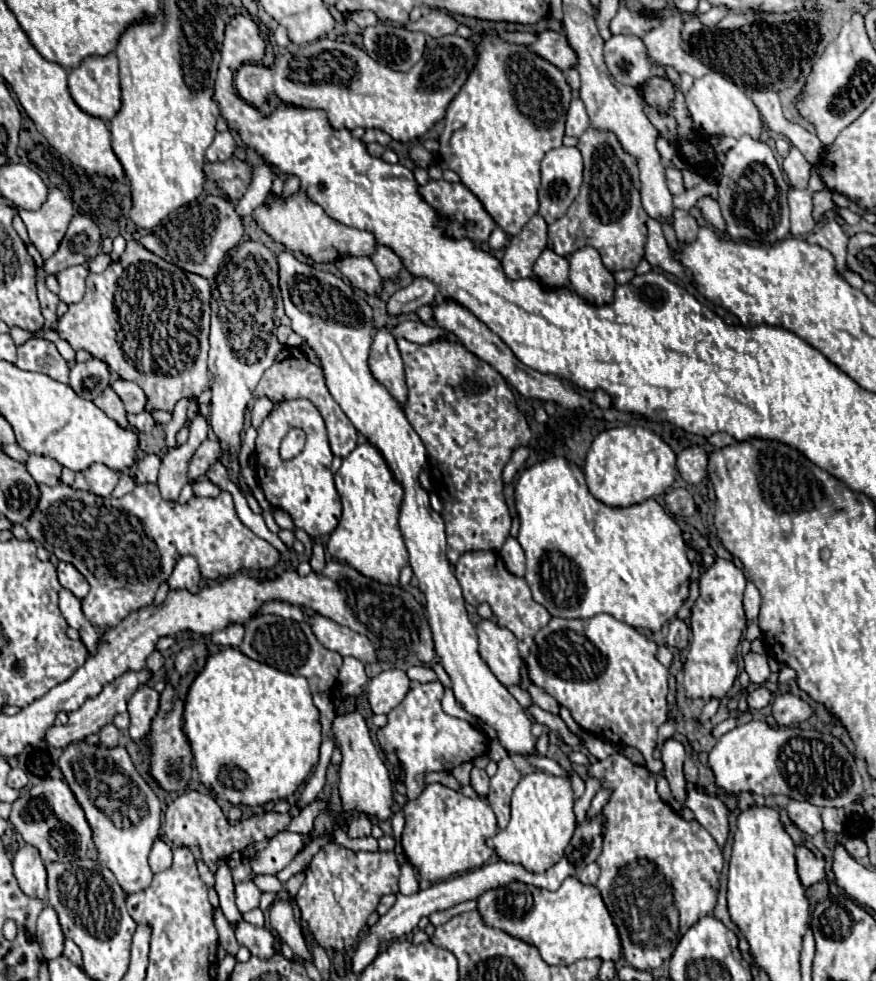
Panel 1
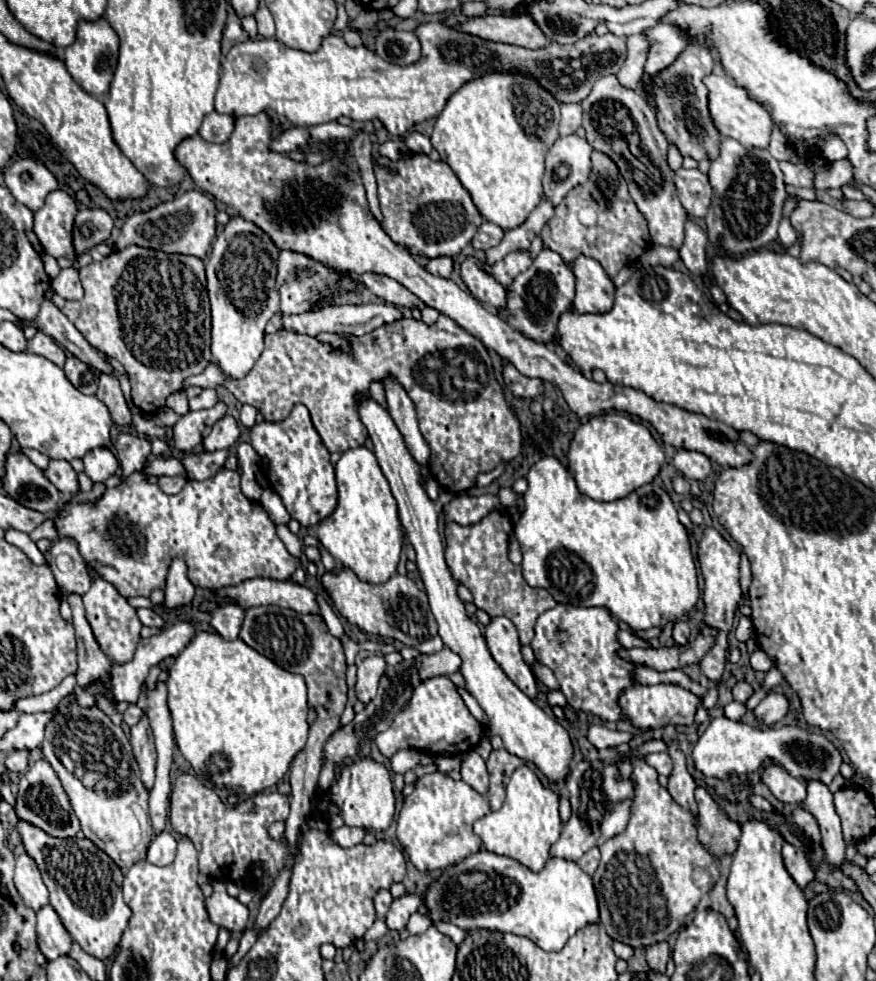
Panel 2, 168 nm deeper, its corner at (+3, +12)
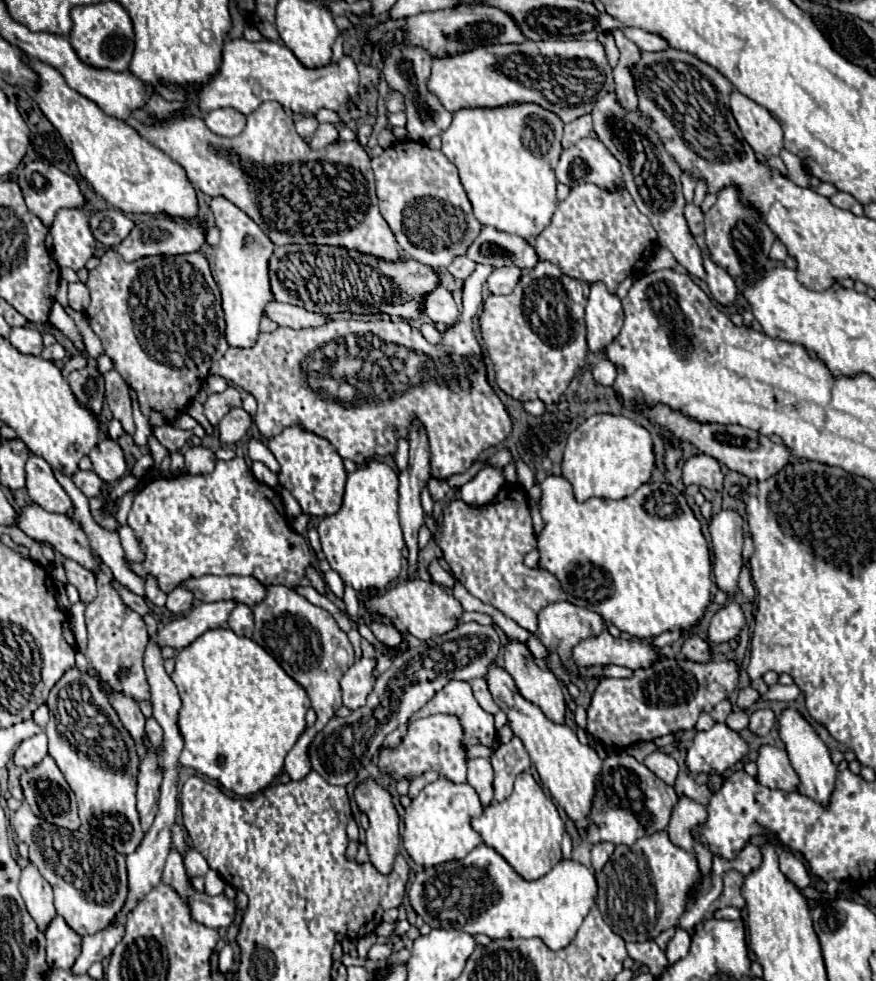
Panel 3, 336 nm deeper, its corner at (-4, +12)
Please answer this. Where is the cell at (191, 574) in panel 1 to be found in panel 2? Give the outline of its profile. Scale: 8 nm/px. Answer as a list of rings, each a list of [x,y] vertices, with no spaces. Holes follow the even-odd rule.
[[[175,558],[169,566],[167,574],[167,588],[165,588],[165,606],[167,608],[181,608],[191,604],[195,596],[195,586],[187,578],[187,566],[183,558]]]

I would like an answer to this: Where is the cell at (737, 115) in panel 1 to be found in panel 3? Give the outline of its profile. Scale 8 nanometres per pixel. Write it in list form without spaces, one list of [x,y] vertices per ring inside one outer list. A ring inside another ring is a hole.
[[[732,90],[730,110],[742,136],[756,154],[770,158],[782,150],[782,126],[766,108],[758,106],[738,90]]]

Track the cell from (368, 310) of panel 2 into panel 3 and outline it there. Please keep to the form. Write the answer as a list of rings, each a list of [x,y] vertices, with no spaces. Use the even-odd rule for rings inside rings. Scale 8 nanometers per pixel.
[[[270,302],[266,308],[266,316],[278,322],[278,326],[288,326],[294,330],[318,328],[330,322],[330,318],[322,312],[308,312],[304,306],[292,306],[292,304],[280,304],[280,302]]]

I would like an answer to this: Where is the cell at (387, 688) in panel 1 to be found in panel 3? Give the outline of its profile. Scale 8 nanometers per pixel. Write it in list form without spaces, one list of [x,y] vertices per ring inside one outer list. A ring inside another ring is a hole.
[[[360,658],[344,674],[340,686],[344,694],[344,706],[348,706],[350,710],[358,710],[366,704],[366,698],[372,692],[376,682],[376,678],[372,676],[374,666],[376,666],[374,658]]]

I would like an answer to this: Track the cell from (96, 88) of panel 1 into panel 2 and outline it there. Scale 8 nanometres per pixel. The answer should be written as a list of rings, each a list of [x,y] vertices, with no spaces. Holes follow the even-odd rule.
[[[101,16],[99,20],[81,20],[77,28],[77,38],[71,46],[65,48],[65,66],[75,82],[93,96],[103,96],[109,92],[109,84],[113,80],[113,72],[119,56],[119,36],[111,28],[111,24]]]

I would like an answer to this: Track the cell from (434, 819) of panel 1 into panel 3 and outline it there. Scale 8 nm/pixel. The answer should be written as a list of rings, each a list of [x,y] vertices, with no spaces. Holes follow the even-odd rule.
[[[438,778],[426,784],[422,792],[412,800],[404,814],[402,842],[410,858],[420,866],[436,866],[450,860],[462,860],[470,850],[482,844],[482,838],[470,826],[472,818],[482,814],[484,806],[470,784],[454,784],[448,778]]]

